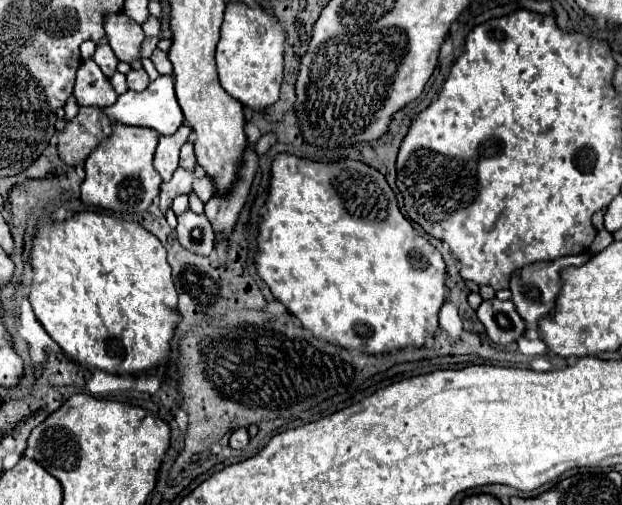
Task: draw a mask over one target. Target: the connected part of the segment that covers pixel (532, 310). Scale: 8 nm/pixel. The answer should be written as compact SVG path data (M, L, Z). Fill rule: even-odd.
M571 255L571 257L561 257L561 259L555 259L555 261L541 261L541 263L533 263L533 265L527 265L523 269L519 269L517 273L513 273L511 277L511 301L515 303L515 309L517 313L527 321L527 323L537 323L543 315L551 313L553 307L555 307L555 299L563 287L563 279L561 279L561 271L569 265L583 265L585 261L589 259L589 255Z

